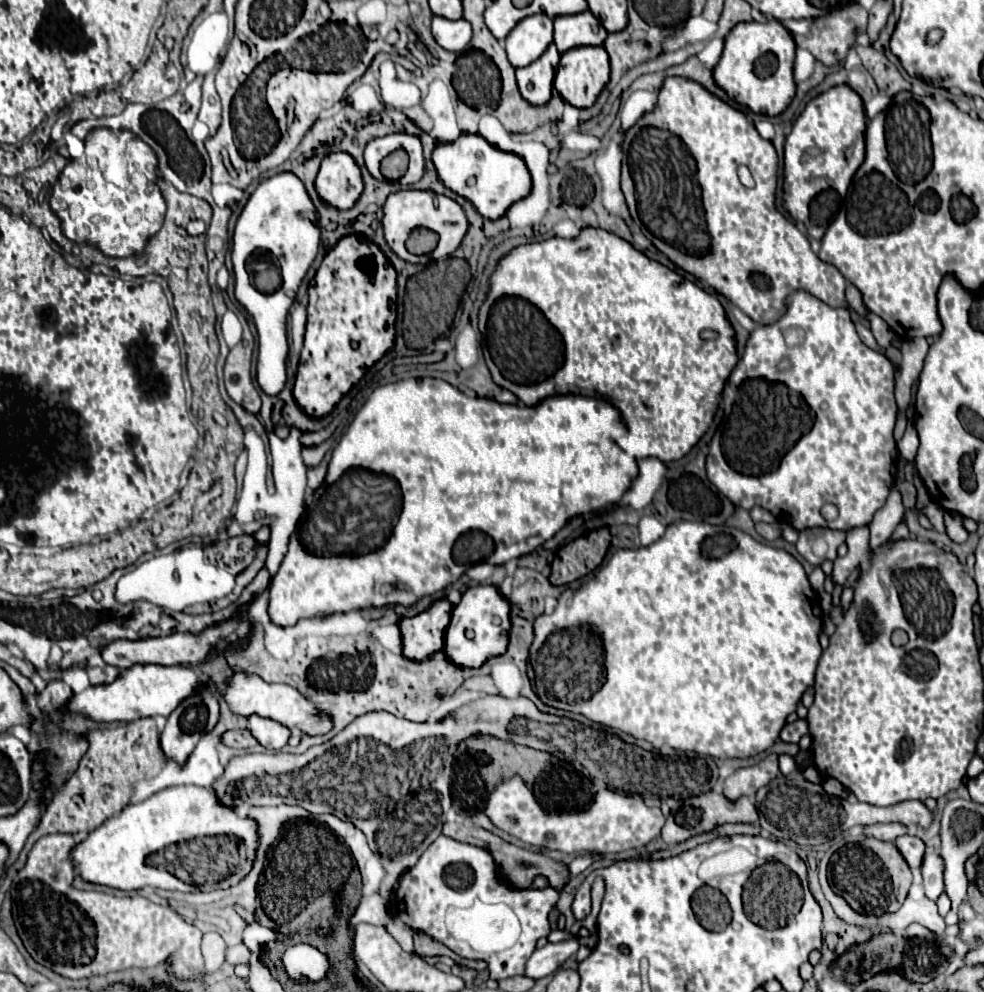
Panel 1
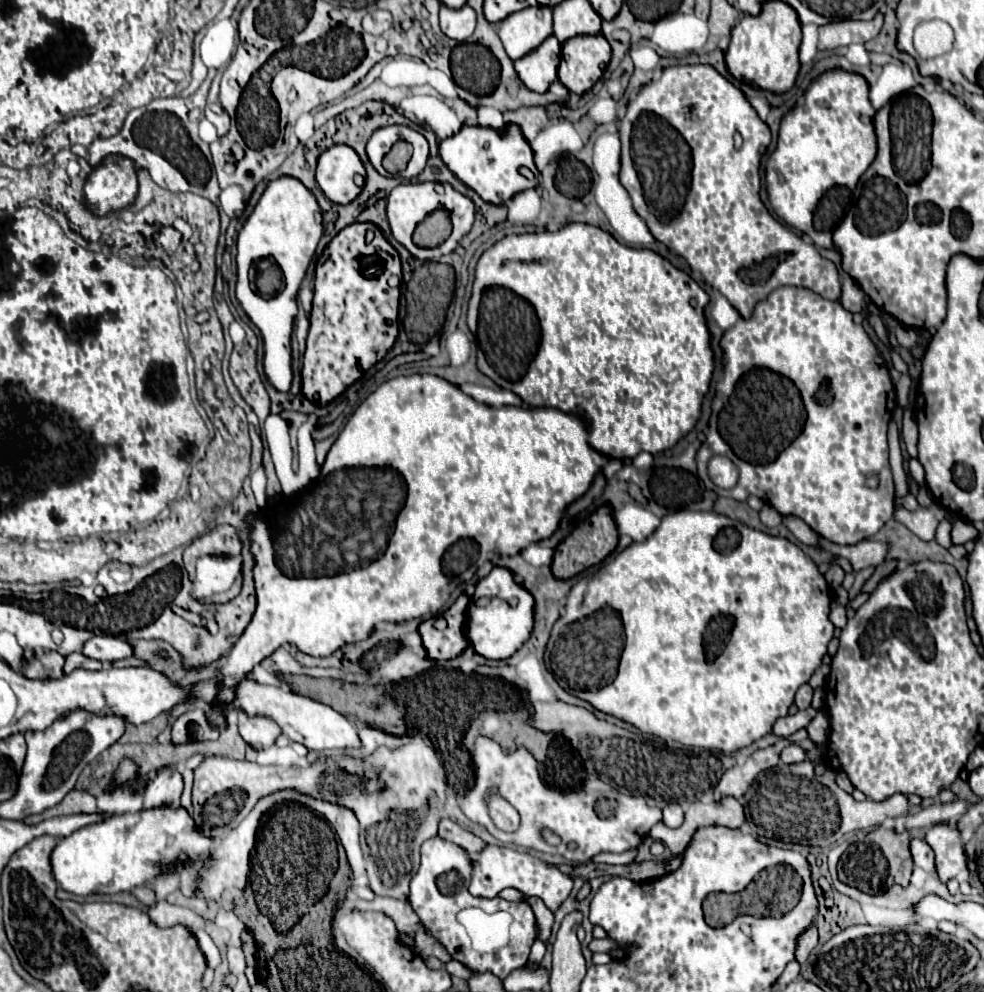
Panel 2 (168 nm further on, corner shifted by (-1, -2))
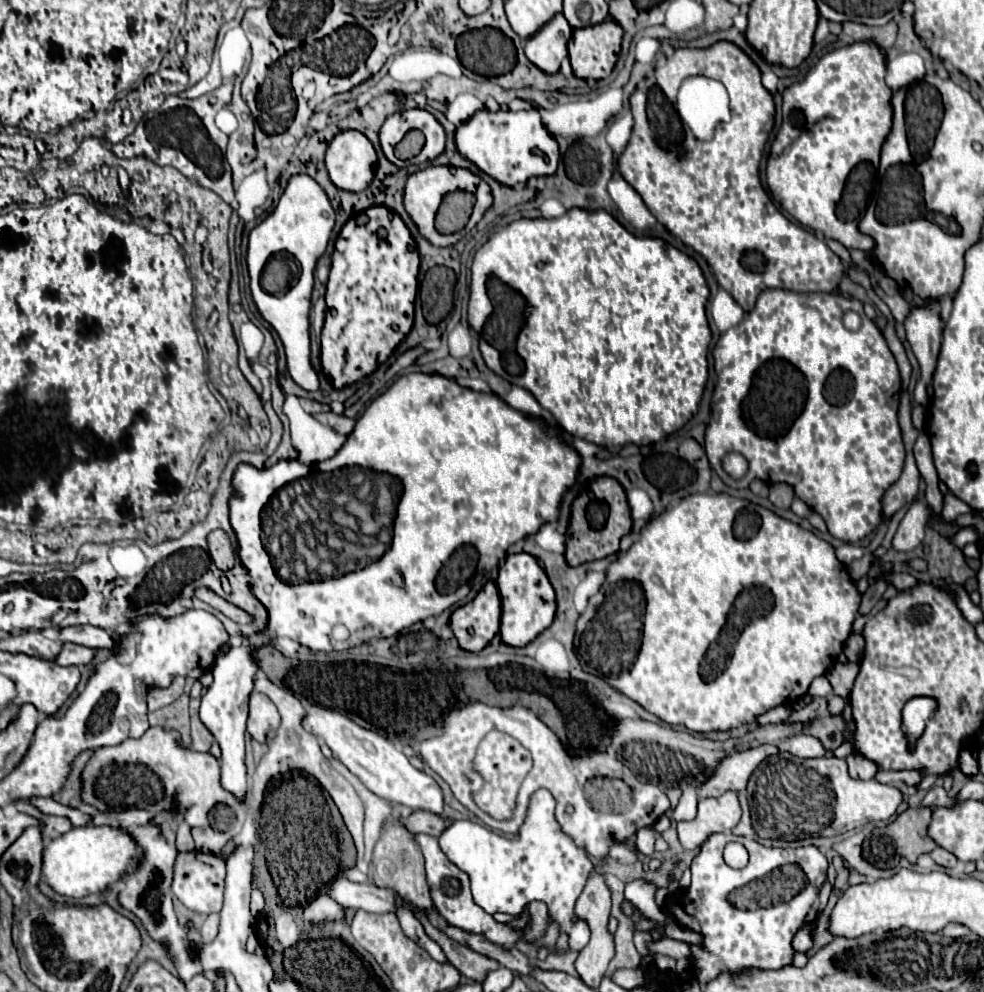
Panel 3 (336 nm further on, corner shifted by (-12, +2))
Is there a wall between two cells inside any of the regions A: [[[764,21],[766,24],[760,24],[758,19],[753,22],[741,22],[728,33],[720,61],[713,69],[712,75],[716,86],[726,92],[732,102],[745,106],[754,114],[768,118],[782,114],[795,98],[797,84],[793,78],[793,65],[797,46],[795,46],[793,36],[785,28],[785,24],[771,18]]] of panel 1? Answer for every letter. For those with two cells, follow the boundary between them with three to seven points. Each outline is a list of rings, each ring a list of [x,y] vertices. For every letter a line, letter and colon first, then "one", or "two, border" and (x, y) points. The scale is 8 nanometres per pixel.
A: one

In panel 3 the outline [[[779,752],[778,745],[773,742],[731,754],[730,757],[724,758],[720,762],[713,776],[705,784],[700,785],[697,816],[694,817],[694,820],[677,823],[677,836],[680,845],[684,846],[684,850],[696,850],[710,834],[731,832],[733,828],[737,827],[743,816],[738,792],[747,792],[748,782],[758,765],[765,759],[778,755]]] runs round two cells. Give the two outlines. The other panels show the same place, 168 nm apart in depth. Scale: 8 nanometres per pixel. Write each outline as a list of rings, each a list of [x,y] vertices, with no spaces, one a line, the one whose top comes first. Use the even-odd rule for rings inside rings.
[[[776,742],[757,746],[724,758],[705,784],[700,785],[699,796],[718,798],[725,792],[747,792],[747,785],[752,773],[765,759],[778,755]]]
[[[734,791],[725,792],[718,798],[703,797],[698,801],[698,814],[694,820],[678,822],[677,836],[680,845],[684,846],[684,850],[696,850],[702,843],[710,836],[710,834],[718,832],[731,832],[733,828],[737,827],[743,816],[741,810],[741,803],[739,802],[739,794]]]

